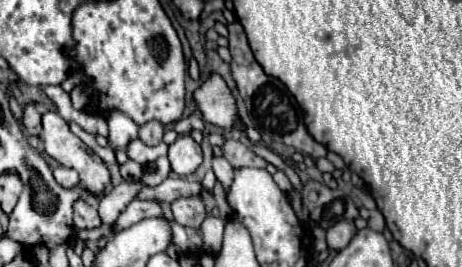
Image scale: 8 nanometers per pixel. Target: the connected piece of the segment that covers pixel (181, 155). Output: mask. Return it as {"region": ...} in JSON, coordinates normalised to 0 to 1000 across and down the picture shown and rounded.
{"region":[[[405,502],[387,509],[370,547],[366,547],[366,607],[370,637],[383,659],[409,659],[418,652],[435,607],[439,607],[439,569],[435,547]]]}

